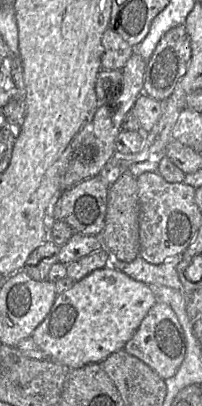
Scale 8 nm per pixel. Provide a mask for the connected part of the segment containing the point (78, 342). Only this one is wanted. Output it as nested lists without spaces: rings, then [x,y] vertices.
[[[108,265],[94,270],[83,279],[74,282],[69,290],[58,294],[49,313],[35,328],[31,338],[49,360],[64,365],[69,370],[87,364],[99,364],[110,354],[123,349],[156,303],[157,299],[147,284],[133,280],[120,270]]]

